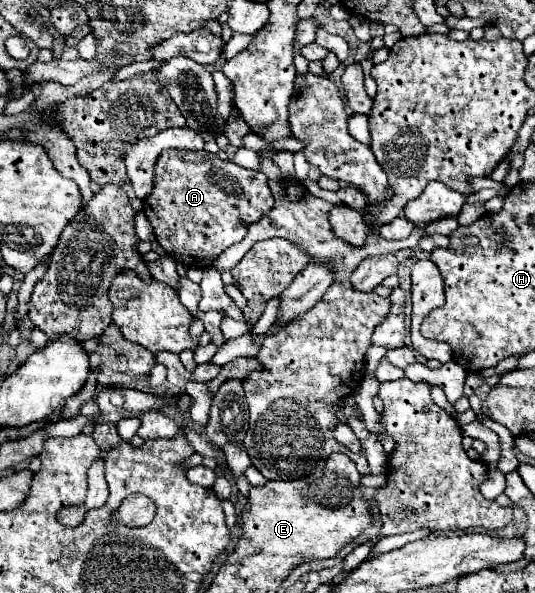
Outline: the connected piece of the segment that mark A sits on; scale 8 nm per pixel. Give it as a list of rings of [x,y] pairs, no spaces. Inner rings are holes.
[[[165,150],[155,164],[155,184],[143,200],[157,242],[167,254],[189,268],[209,268],[221,252],[245,238],[245,224],[257,222],[273,208],[267,176],[219,160],[205,150]]]

